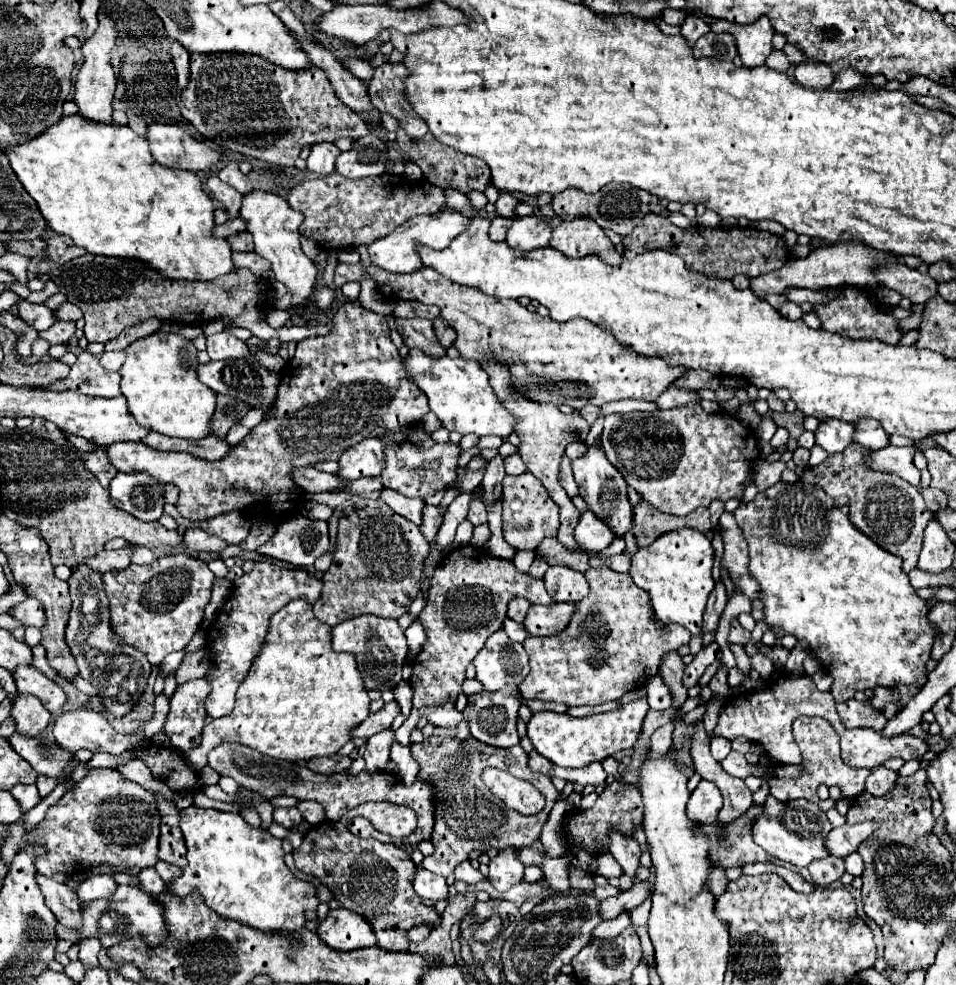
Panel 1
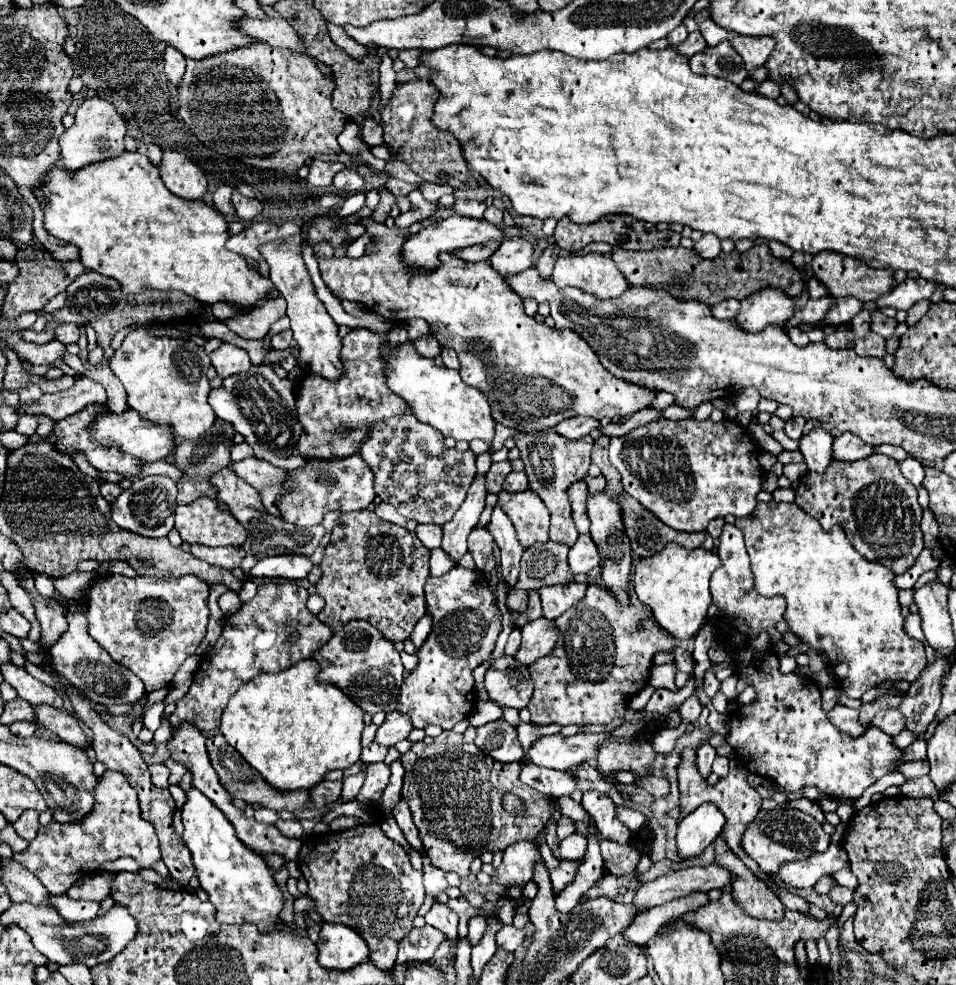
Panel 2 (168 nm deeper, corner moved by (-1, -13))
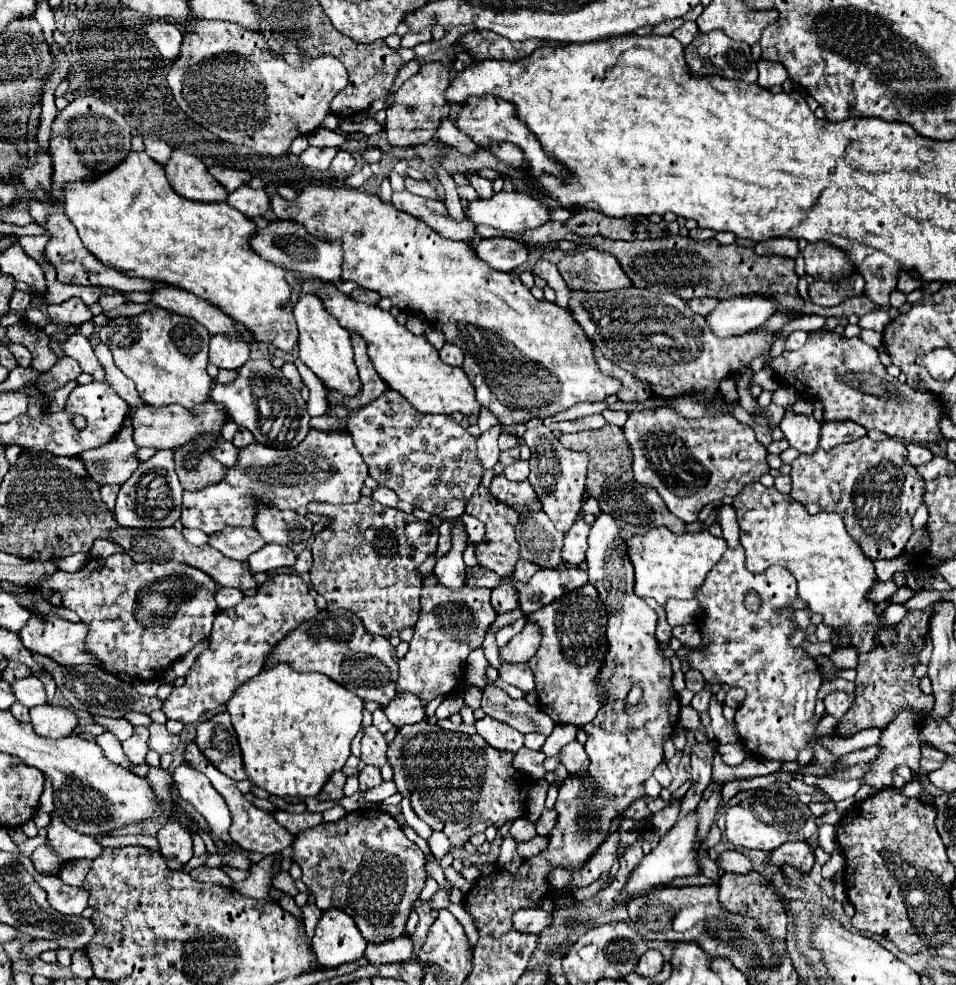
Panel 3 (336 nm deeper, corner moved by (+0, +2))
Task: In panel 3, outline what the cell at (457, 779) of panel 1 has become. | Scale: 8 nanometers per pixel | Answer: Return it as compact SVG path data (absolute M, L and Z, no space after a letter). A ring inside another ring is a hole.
M429 721L401 727L387 749L399 793L411 801L419 819L433 831L443 831L451 845L457 847L463 847L471 835L485 831L489 825L503 827L505 821L525 815L523 799L519 811L505 809L511 805L511 791L517 791L519 797L527 795L519 785L511 785L517 775L511 765L513 755L515 753L485 745L479 735L451 733Z

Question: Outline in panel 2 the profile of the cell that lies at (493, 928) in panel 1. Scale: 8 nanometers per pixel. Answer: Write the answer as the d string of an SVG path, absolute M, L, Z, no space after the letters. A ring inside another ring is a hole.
M502 926L502 930L496 934L496 946L506 948L508 952L514 952L524 942L524 930L518 930L514 926Z

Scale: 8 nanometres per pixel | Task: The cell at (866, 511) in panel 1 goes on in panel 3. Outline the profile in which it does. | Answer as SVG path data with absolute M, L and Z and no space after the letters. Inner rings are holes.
M861 437L853 443L837 445L829 453L799 455L791 467L793 489L789 495L803 503L811 515L819 511L839 513L847 533L869 559L893 559L903 553L911 537L911 517L923 503L925 493L925 481L907 461L905 443Z

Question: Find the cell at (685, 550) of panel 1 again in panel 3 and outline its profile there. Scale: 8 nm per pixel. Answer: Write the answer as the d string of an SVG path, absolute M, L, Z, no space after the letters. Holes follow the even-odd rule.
M653 527L645 535L633 535L627 539L627 555L635 569L635 595L653 597L659 605L665 605L669 597L693 599L705 575L723 557L725 549L725 539L709 531L675 535L665 527Z

